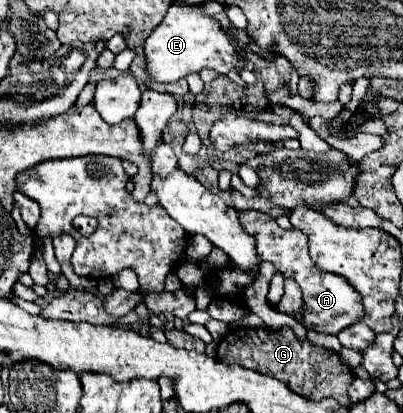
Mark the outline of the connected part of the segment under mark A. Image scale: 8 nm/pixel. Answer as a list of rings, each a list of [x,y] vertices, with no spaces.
[[[245,210],[239,212],[241,226],[253,234],[257,240],[257,252],[261,260],[269,260],[275,264],[279,272],[283,272],[285,278],[295,278],[297,284],[303,290],[303,310],[305,310],[305,322],[323,334],[339,334],[343,328],[351,326],[353,322],[359,322],[363,316],[361,308],[361,296],[357,296],[357,290],[343,278],[331,272],[321,272],[317,264],[313,264],[307,248],[307,236],[293,228],[293,230],[281,230],[275,220],[271,220],[263,212]]]

